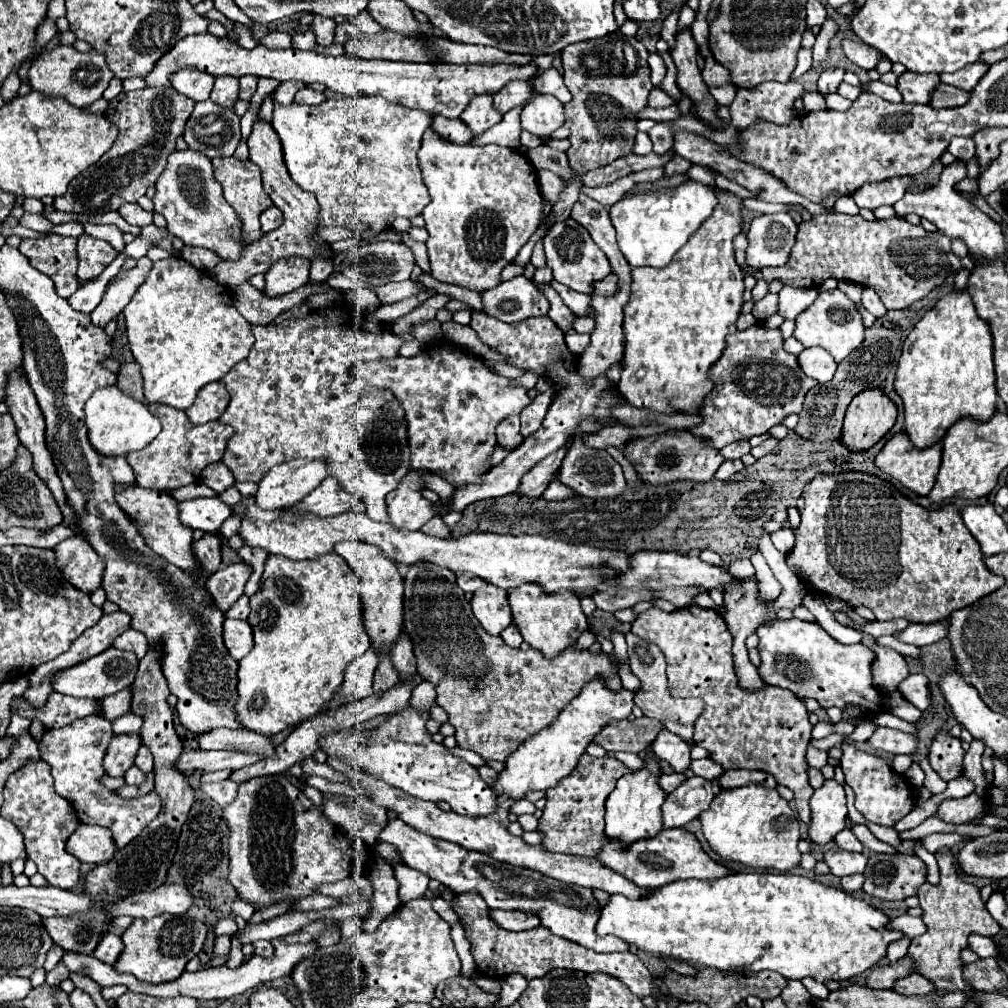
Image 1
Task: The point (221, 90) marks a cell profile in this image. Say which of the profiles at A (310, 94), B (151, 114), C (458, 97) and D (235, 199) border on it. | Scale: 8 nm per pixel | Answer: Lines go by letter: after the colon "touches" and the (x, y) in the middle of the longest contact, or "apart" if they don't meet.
A: apart
B: apart
C: touches (227, 74)
D: apart

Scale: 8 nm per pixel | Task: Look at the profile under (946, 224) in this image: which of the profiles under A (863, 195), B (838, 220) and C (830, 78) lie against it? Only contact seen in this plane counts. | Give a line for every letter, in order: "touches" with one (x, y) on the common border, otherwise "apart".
A: touches (901, 198)
B: touches (944, 234)
C: apart

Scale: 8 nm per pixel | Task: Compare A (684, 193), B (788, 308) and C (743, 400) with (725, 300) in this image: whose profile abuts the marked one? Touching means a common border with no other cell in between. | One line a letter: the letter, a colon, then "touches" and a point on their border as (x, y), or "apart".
A: touches (688, 239)
B: apart
C: touches (709, 370)

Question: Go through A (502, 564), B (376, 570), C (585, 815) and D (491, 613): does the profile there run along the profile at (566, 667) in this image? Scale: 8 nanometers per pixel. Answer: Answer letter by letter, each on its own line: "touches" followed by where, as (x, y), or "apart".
A: touches (433, 564)
B: touches (403, 601)
C: apart
D: touches (480, 623)

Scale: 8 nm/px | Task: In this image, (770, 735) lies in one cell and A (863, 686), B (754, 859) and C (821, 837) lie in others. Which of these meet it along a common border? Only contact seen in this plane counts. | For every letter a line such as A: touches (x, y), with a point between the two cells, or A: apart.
A: touches (785, 688)
B: touches (796, 812)
C: touches (810, 807)

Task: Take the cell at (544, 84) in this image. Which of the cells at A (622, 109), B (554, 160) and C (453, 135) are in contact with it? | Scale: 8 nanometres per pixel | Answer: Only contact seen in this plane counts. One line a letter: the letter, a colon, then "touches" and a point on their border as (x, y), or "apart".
A: touches (567, 88)
B: apart
C: apart

